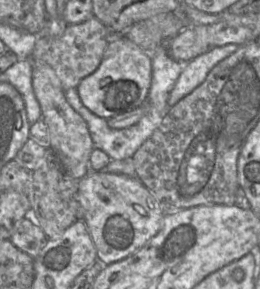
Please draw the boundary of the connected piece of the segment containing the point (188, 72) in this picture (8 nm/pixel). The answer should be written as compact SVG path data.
M237 44L210 48L205 53L188 61L184 65L182 72L169 94L169 108L203 83L210 70L220 61L234 53L238 48L239 45Z

